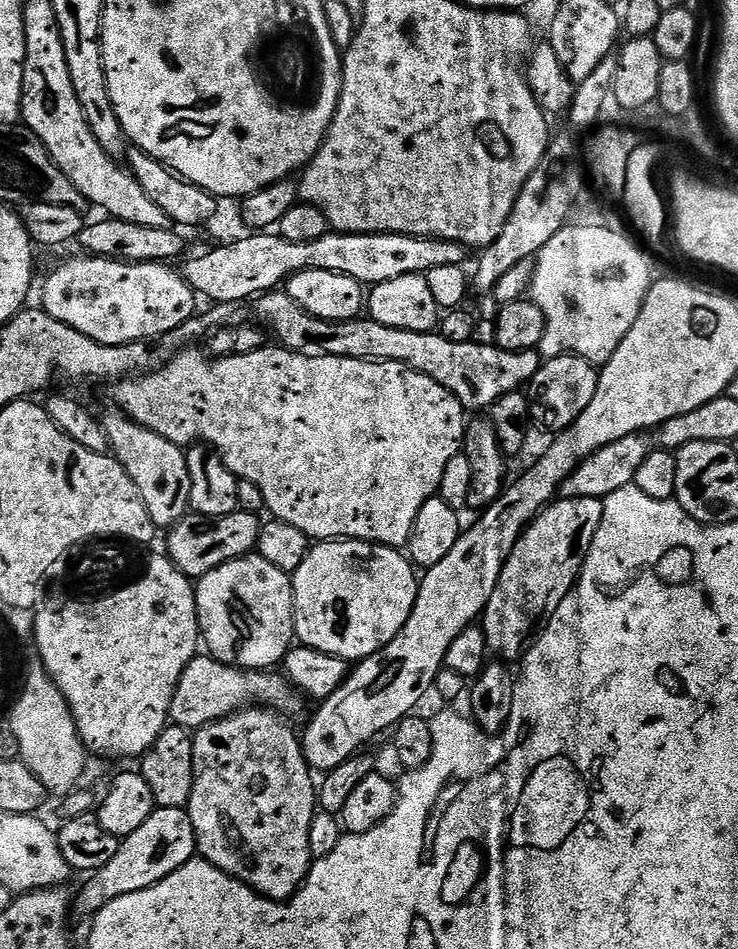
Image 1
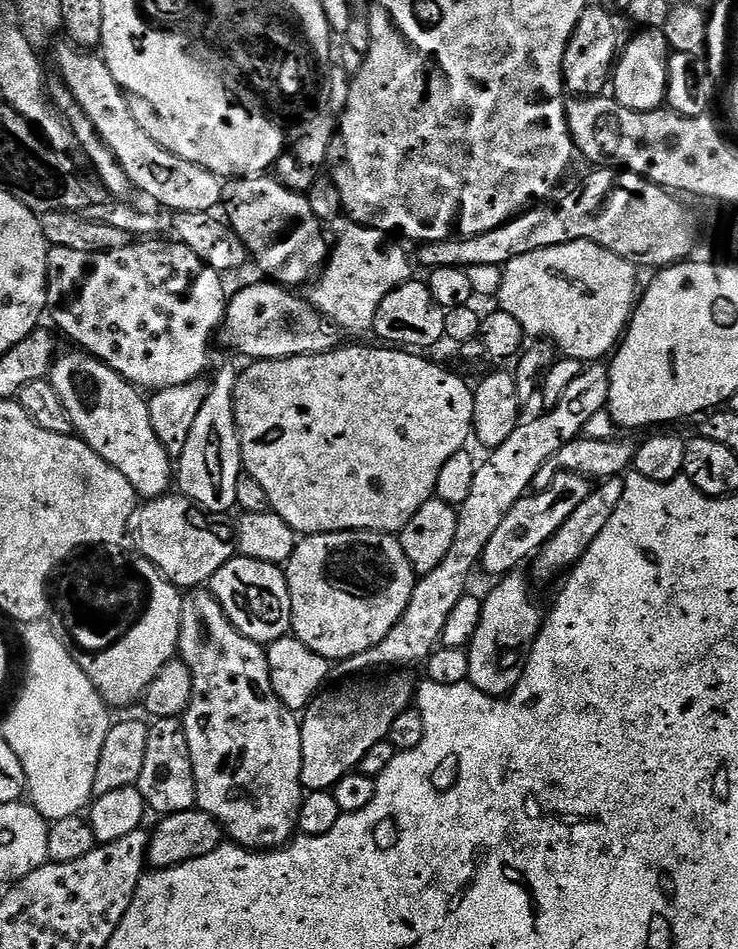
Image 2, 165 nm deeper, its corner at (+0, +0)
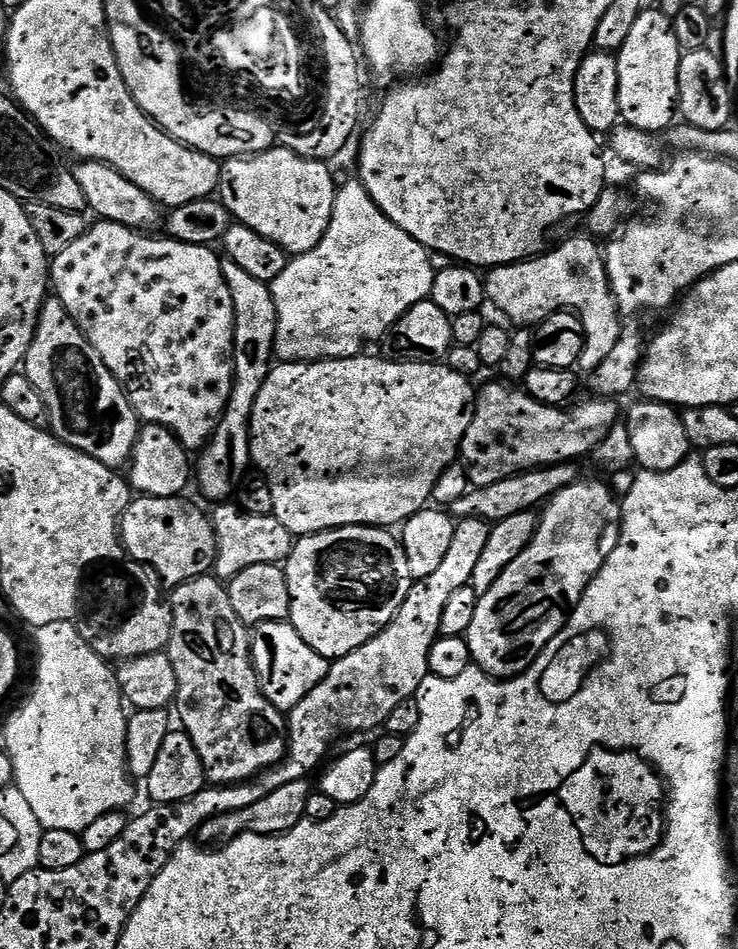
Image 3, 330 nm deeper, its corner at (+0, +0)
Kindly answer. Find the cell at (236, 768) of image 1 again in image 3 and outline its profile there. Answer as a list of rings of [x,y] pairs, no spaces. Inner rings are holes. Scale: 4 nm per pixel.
[[[215,575],[199,576],[180,584],[171,593],[172,633],[167,646],[174,674],[178,674],[178,690],[174,709],[180,715],[179,727],[188,733],[198,758],[202,758],[205,777],[213,785],[243,784],[244,781],[275,768],[288,754],[288,722],[260,692],[260,683],[252,665],[252,641],[249,629],[234,614],[228,589]]]

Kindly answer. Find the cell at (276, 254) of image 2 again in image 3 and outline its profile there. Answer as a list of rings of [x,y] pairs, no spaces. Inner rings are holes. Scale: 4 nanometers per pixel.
[[[279,146],[268,148],[265,152],[257,152],[254,156],[234,156],[231,160],[225,160],[220,165],[220,187],[218,189],[218,199],[221,204],[226,206],[226,210],[231,214],[235,223],[250,226],[250,230],[262,234],[262,238],[270,238],[270,242],[282,246],[282,250],[286,253],[289,253],[292,256],[301,256],[310,250],[314,250],[314,246],[318,246],[318,242],[322,242],[322,238],[330,226],[330,218],[332,217],[332,211],[334,210],[334,198],[336,197],[338,184],[337,181],[332,181],[332,172],[328,168],[331,167],[329,167],[325,161],[302,158],[298,154],[291,152],[289,148],[282,148]]]

